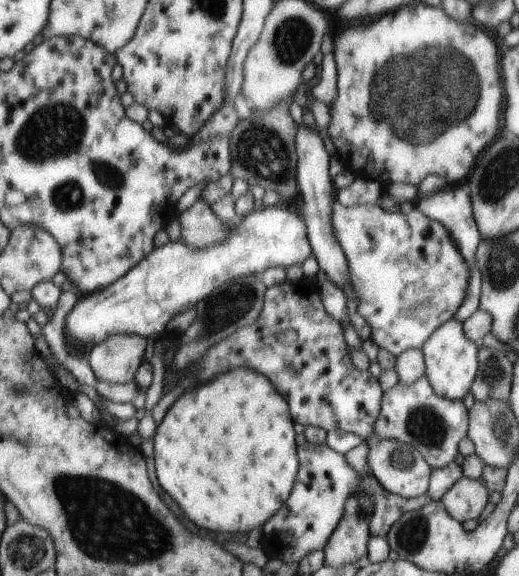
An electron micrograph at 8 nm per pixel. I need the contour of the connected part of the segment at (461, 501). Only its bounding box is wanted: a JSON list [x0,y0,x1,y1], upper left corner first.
[440,477,490,524]

